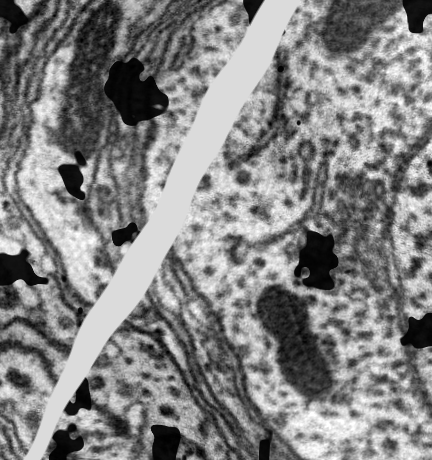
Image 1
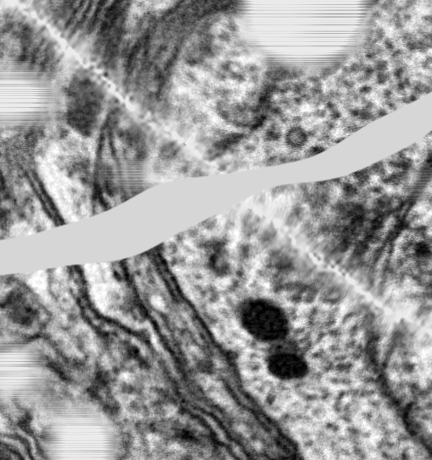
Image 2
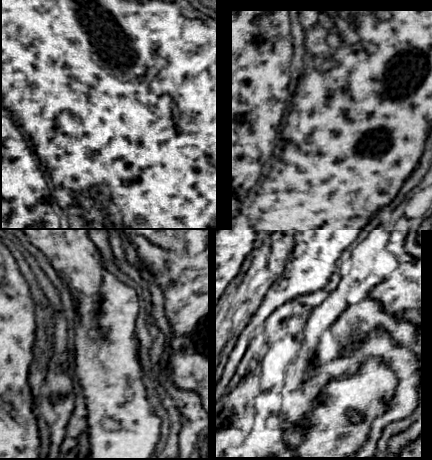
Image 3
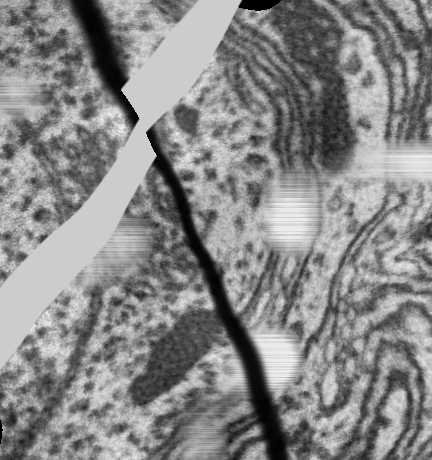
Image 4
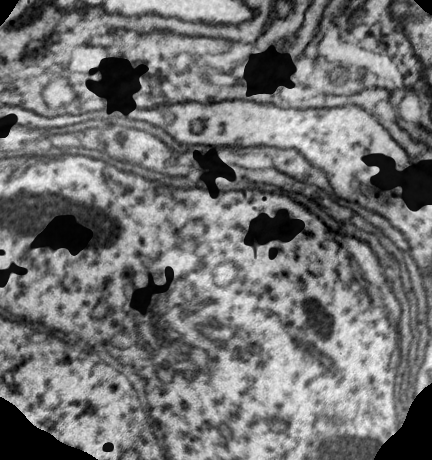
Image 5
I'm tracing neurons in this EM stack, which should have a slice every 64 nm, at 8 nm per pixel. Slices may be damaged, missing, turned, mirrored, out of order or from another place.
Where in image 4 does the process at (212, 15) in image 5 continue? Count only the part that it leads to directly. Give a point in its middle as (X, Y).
(393, 415)

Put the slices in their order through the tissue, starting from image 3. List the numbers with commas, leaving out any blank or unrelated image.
3, 2, 1, 4, 5

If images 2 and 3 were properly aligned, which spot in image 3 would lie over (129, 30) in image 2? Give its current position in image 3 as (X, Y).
(79, 270)

